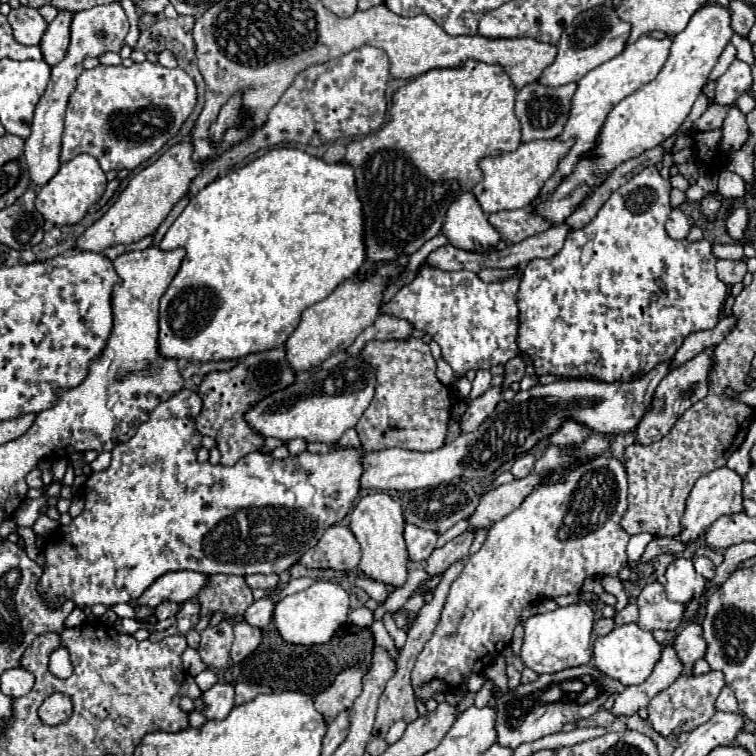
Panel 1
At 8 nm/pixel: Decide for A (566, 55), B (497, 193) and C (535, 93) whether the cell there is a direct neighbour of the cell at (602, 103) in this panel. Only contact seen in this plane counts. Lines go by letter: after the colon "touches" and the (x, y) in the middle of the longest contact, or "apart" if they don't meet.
A: touches (602, 63)
B: touches (561, 160)
C: touches (569, 112)

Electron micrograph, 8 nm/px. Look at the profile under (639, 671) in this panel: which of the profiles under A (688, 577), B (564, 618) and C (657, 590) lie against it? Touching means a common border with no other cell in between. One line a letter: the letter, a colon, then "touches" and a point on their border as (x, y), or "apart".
A: apart
B: touches (592, 650)
C: touches (643, 629)

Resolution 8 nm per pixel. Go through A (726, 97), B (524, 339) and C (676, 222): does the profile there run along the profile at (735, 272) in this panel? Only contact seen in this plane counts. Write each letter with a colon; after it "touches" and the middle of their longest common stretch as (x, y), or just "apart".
A: apart
B: touches (717, 275)
C: apart

